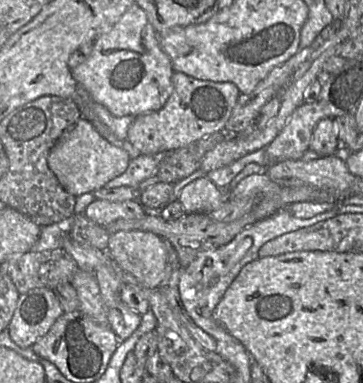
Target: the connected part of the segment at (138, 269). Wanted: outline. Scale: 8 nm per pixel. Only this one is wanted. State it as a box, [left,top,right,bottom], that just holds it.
[108,231,166,289]

